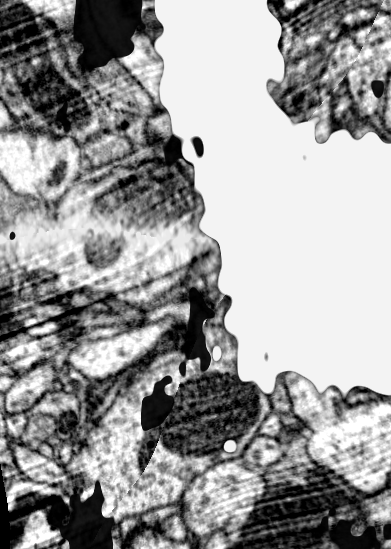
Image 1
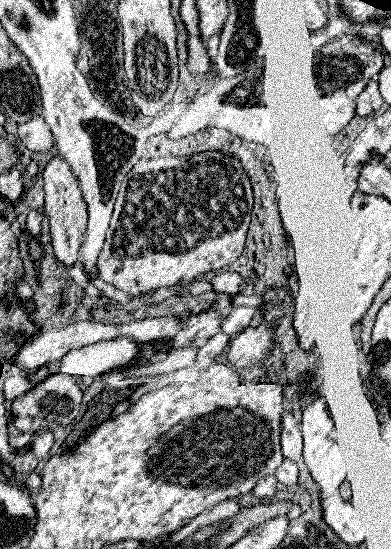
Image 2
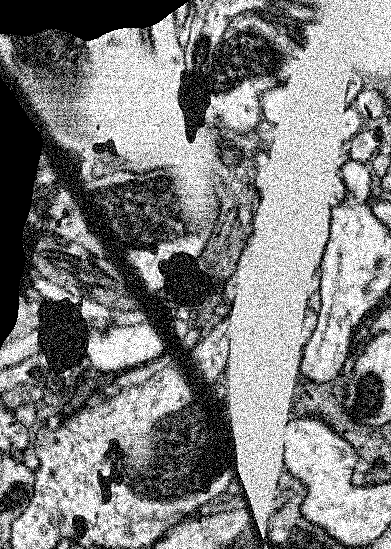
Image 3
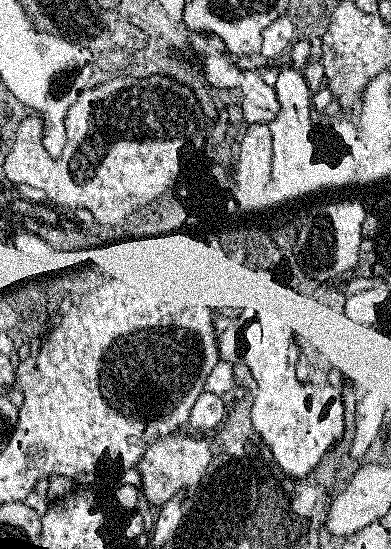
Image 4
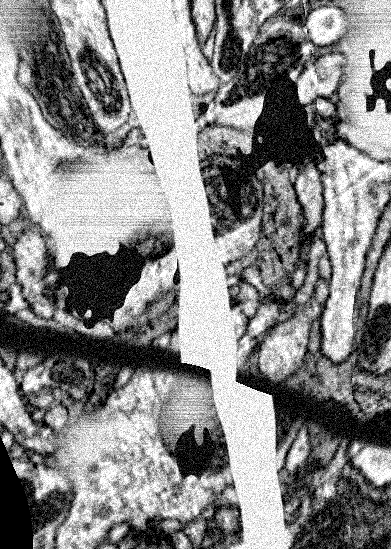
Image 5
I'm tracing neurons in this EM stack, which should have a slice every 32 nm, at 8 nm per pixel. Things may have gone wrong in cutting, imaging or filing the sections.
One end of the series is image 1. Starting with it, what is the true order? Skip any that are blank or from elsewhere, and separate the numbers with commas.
1, 4, 3, 5, 2

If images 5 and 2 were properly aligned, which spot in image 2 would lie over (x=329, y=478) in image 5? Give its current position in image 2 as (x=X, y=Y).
(x=299, y=523)

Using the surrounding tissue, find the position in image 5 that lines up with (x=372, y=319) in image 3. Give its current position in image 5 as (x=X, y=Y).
(x=383, y=236)

